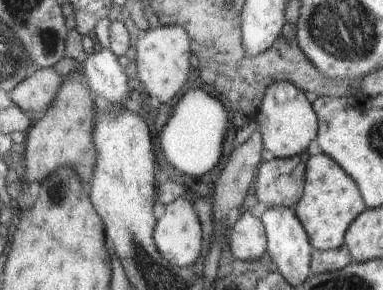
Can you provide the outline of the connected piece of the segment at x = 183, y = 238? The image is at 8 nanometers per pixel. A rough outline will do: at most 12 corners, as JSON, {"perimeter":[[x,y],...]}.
{"perimeter":[[175,198],[153,230],[157,252],[194,264],[202,230],[192,200]]}

